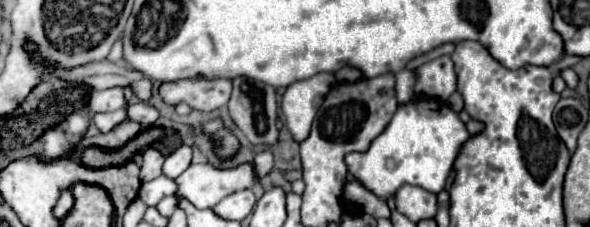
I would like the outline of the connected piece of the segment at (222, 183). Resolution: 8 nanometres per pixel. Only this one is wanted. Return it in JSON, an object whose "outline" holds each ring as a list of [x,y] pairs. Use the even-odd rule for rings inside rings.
{"outline":[[[209,163],[189,165],[177,179],[175,195],[187,199],[197,209],[211,209],[223,197],[251,189],[255,185],[255,173],[249,163],[239,165],[237,169],[217,169]]]}

